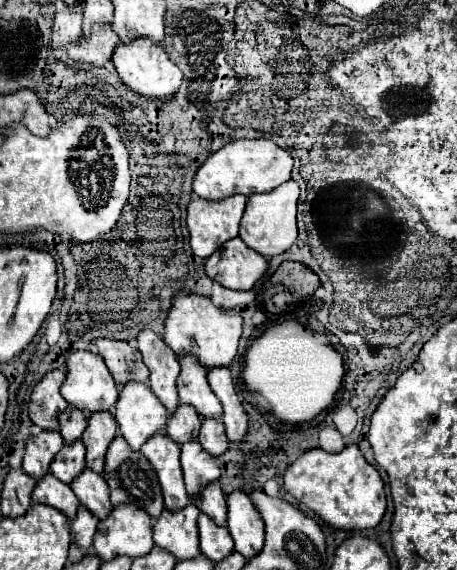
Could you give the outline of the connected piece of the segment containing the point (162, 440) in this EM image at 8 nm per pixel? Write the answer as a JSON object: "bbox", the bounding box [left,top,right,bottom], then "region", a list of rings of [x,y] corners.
{"bbox":[141,432,189,512],"region":[[[159,432],[149,438],[149,442],[141,448],[141,452],[159,476],[165,508],[169,512],[177,512],[189,502],[183,486],[183,468],[179,466],[179,450],[181,446],[167,438],[165,432]]]}

